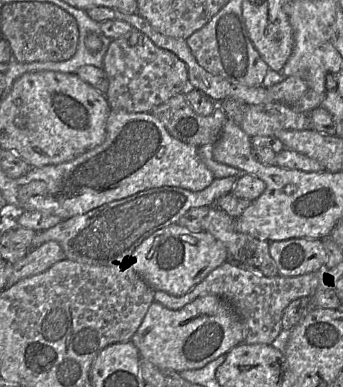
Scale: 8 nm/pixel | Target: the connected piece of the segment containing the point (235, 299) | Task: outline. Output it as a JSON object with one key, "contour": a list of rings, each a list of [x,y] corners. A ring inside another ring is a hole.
{"contour":[[[227,261],[211,271],[203,281],[183,296],[154,291],[154,301],[170,310],[179,310],[199,297],[215,295],[225,300],[238,315],[246,329],[245,344],[271,345],[282,330],[281,319],[286,307],[295,299],[315,295],[319,279],[317,272],[297,277],[266,277],[236,267]]]}

